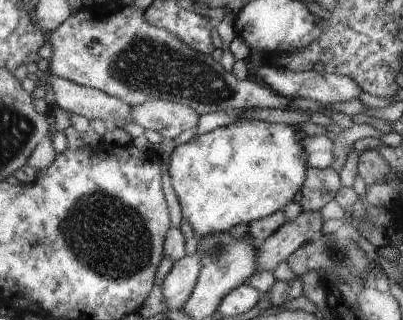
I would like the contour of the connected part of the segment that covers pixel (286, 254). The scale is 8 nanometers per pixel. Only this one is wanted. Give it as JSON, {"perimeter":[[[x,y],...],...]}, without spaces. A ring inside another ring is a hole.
{"perimeter":[[[302,211],[296,219],[287,221],[270,239],[259,244],[256,257],[260,272],[273,272],[300,247],[320,237],[324,222],[320,211]]]}

